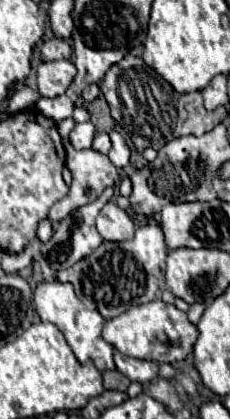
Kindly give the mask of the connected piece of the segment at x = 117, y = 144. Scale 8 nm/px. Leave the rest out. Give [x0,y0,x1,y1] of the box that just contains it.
[108,131,130,169]

